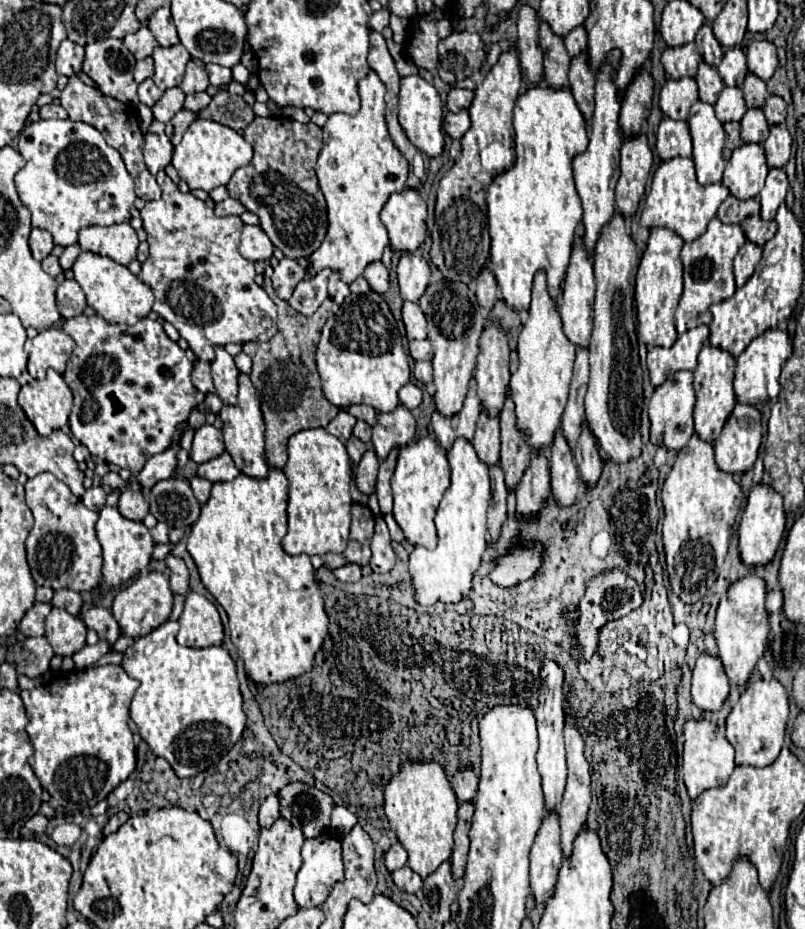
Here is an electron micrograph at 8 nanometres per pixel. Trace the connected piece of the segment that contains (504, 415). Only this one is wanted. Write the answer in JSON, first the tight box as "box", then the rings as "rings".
{"box":[500,392,532,490],"rings":[[[510,392],[506,394],[504,408],[500,410],[500,430],[502,430],[500,464],[504,468],[508,490],[512,490],[520,482],[524,470],[528,468],[532,446],[528,446],[524,434],[516,430],[516,414],[514,414],[514,402],[512,402]]]}

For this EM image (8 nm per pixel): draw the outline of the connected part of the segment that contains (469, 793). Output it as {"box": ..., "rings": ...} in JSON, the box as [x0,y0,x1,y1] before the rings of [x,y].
{"box":[452,768,478,800],"rings":[[[460,768],[452,776],[452,788],[458,796],[458,800],[474,800],[478,790],[478,776],[472,768]]]}

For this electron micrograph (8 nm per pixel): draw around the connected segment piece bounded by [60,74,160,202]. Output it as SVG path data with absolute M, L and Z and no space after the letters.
M76 74L70 76L68 80L68 86L62 90L62 96L60 96L60 104L64 106L64 110L68 112L70 120L80 120L80 122L86 122L90 126L94 126L96 130L102 132L102 136L106 138L106 144L116 148L120 154L122 154L122 160L130 172L130 176L134 178L134 184L136 184L136 194L150 202L150 200L158 200L160 198L160 186L156 182L156 178L148 172L148 168L144 166L144 160L142 160L142 144L144 144L144 136L142 136L142 130L138 126L138 118L136 118L136 110L116 98L110 98L110 96L104 96L98 88L94 86L86 86Z

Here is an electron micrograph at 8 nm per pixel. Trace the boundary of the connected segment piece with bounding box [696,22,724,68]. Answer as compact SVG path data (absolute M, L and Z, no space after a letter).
M708 22L696 34L696 48L700 50L704 62L708 62L712 68L716 68L720 64L720 58L724 52L722 52L722 46L718 44L718 40L714 38L712 26Z

